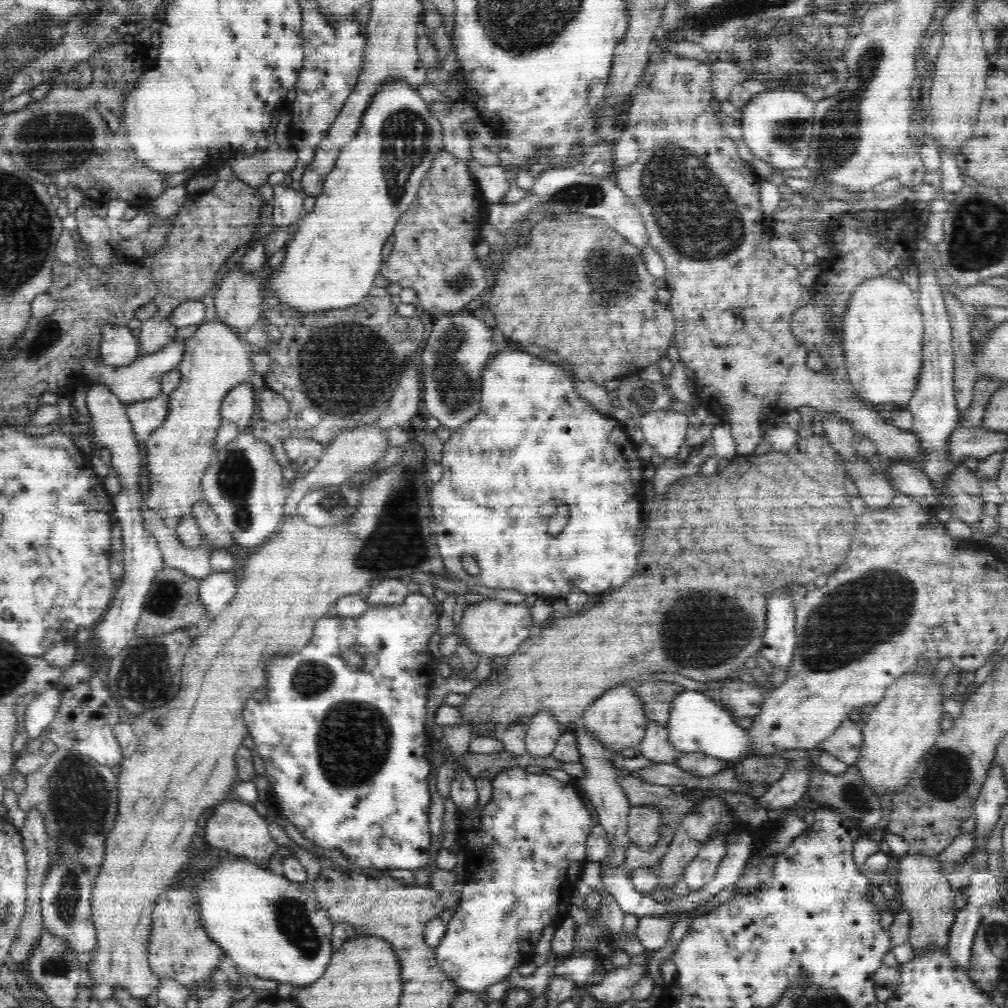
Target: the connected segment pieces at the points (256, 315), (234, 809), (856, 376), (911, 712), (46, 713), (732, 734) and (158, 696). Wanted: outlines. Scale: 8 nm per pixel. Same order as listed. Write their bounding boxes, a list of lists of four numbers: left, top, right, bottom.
[[214,264,265,337],[202,799,278,868],[842,275,924,408],[854,672,942,797],[25,687,60,738],[666,690,749,764],[106,630,193,714]]

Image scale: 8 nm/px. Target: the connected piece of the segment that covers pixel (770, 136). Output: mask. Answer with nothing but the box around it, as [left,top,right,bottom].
[742,90,816,169]

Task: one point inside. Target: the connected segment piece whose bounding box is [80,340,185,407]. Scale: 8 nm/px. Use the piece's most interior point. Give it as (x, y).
(141, 380)

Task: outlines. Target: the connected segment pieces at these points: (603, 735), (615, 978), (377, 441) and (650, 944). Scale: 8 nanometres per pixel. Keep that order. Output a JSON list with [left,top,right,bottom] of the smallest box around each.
[[580,683,649,751],[576,963,648,1006],[284,425,391,517],[633,915,674,951]]

